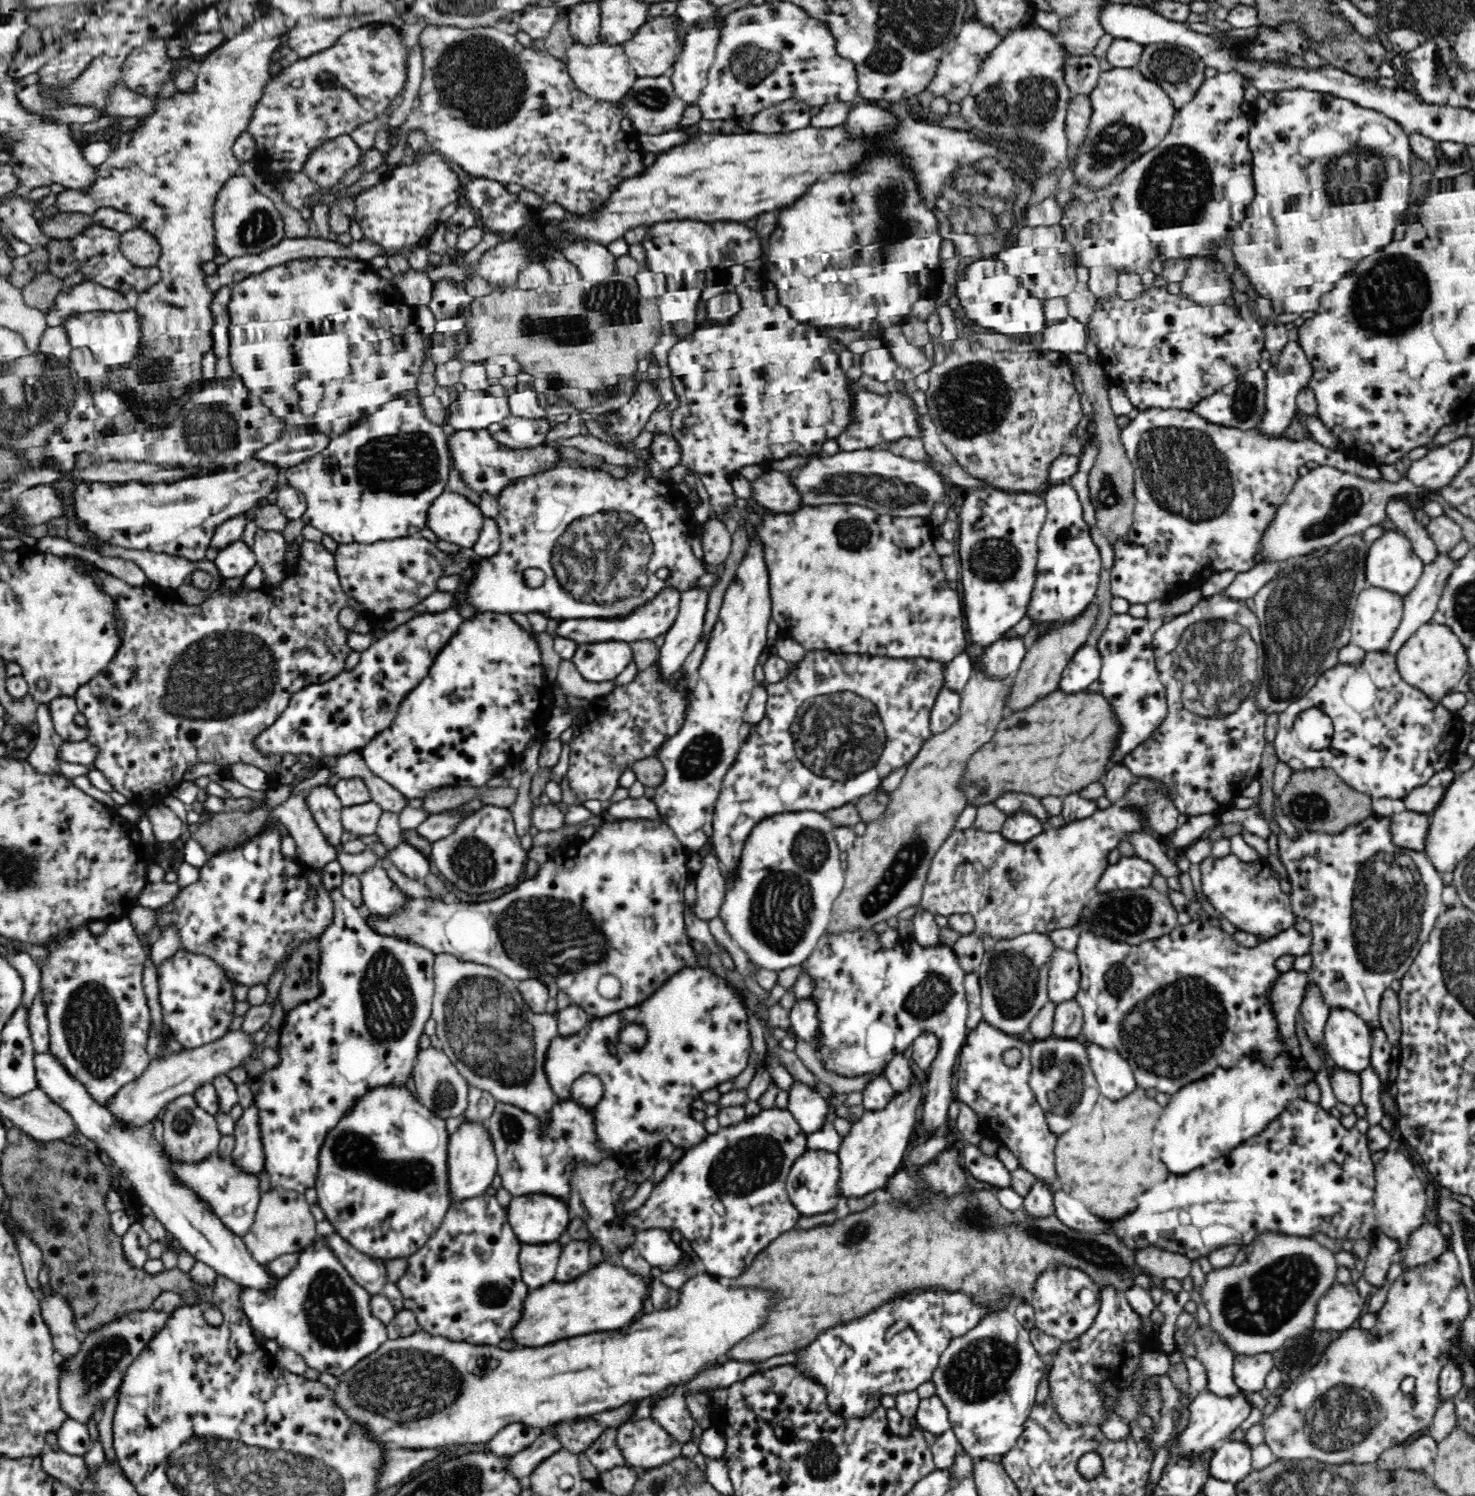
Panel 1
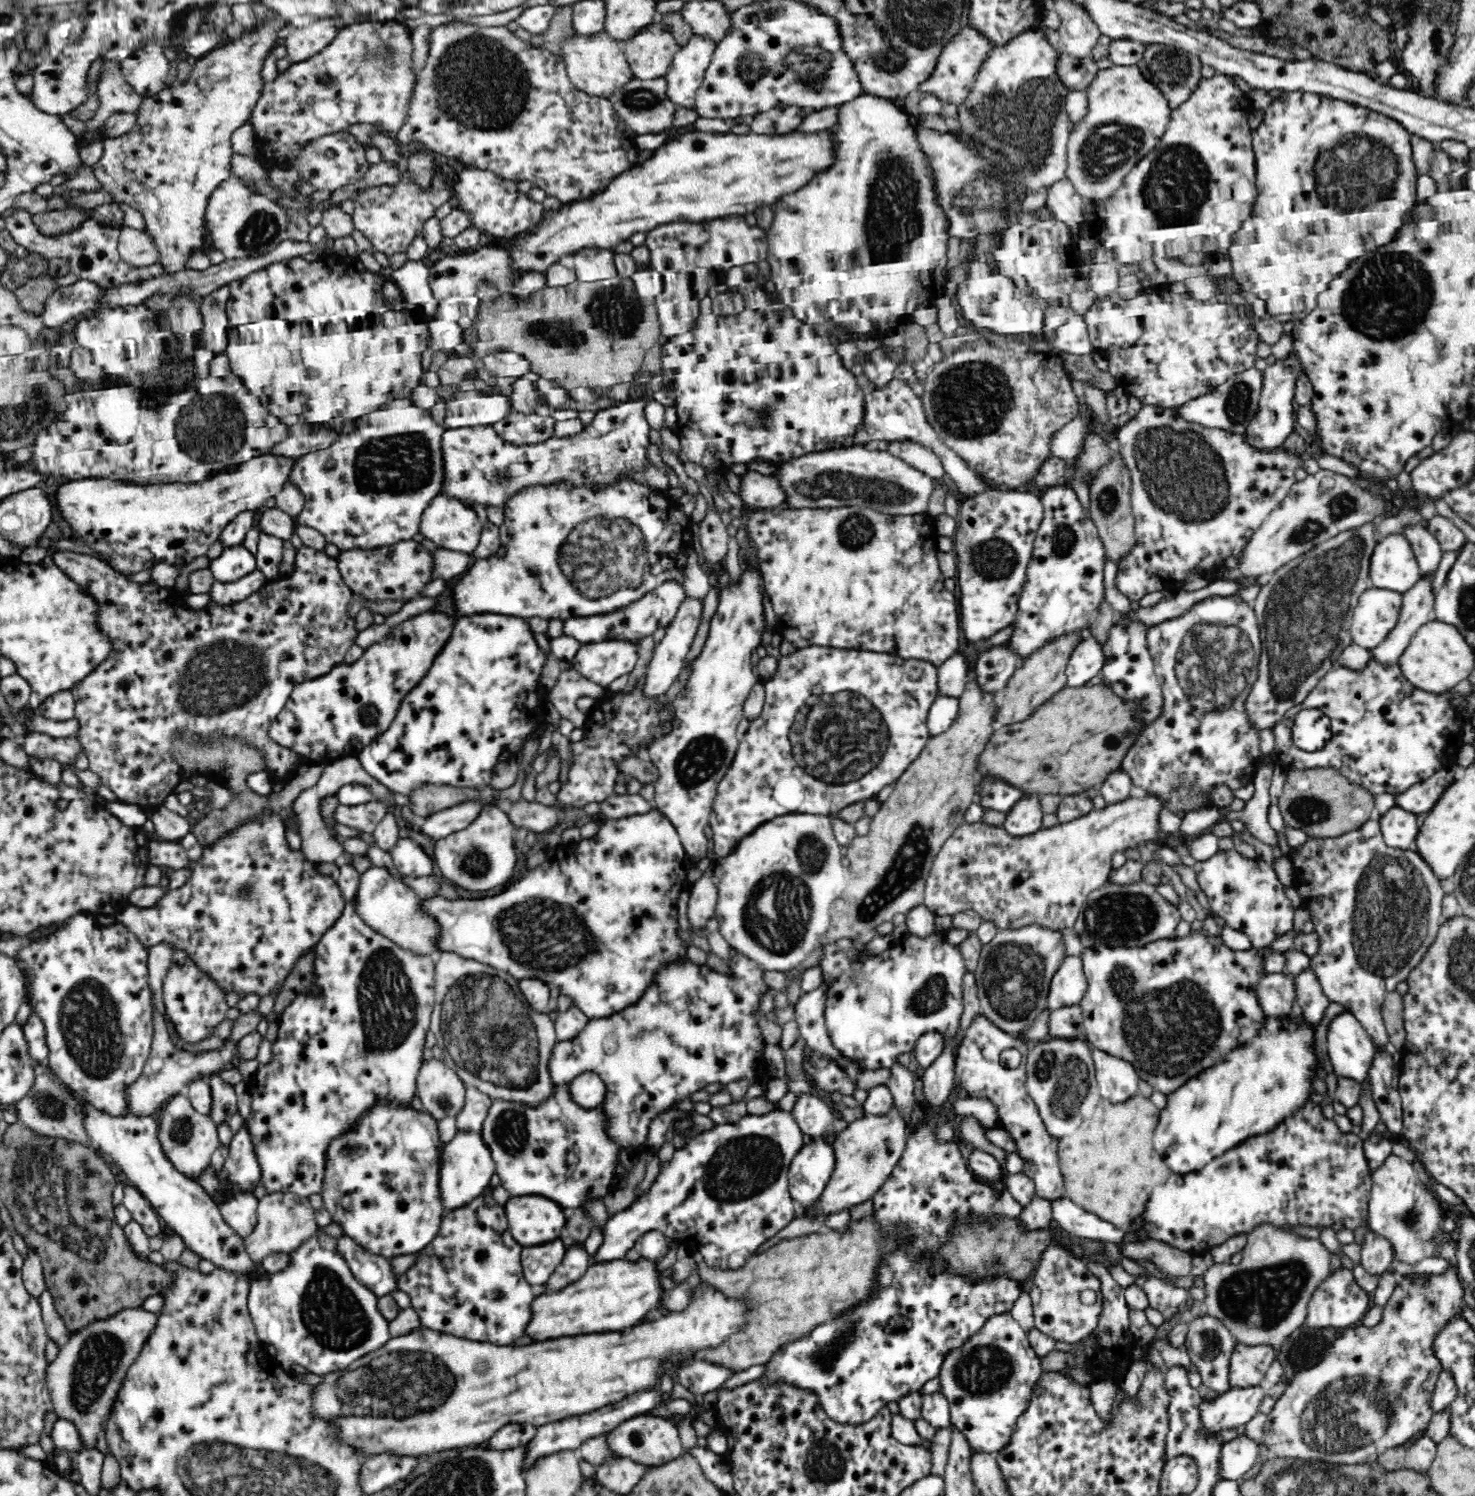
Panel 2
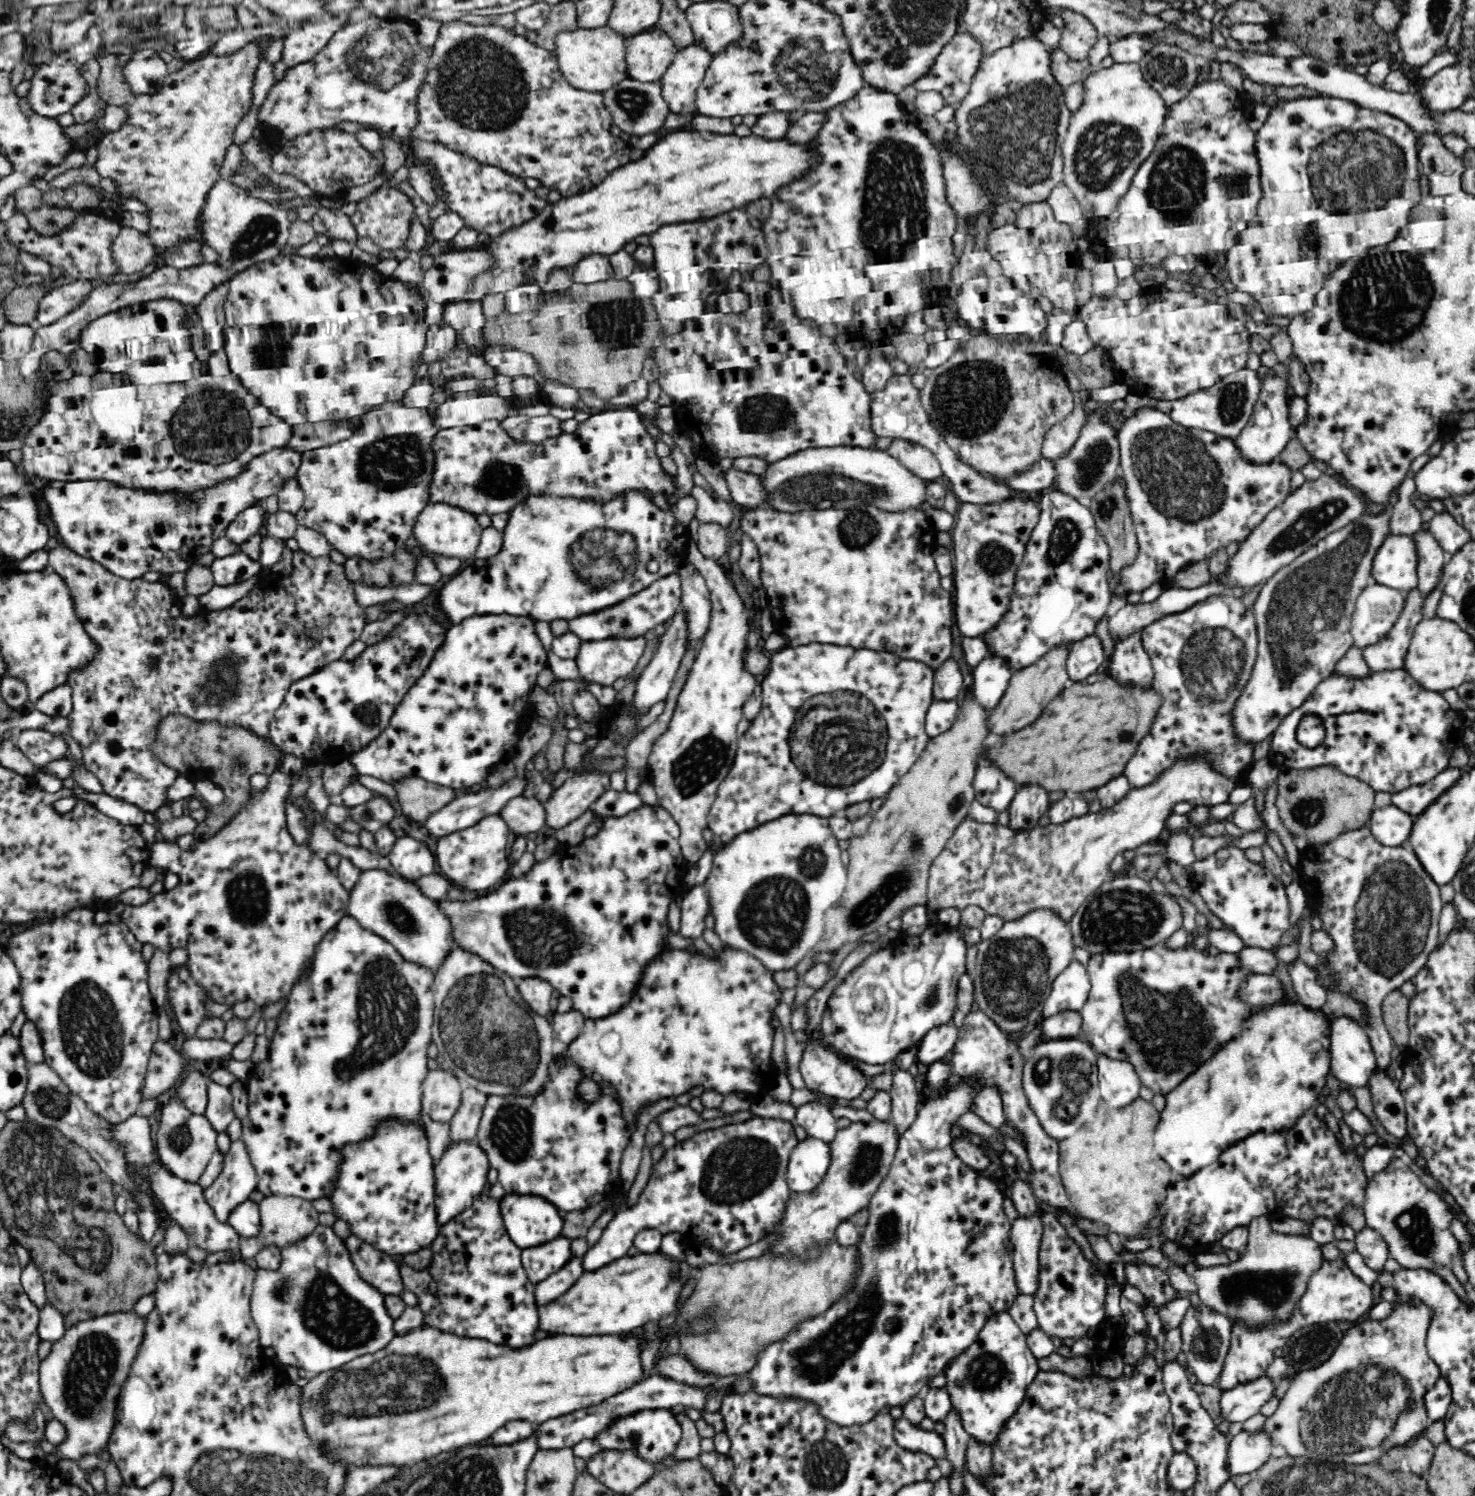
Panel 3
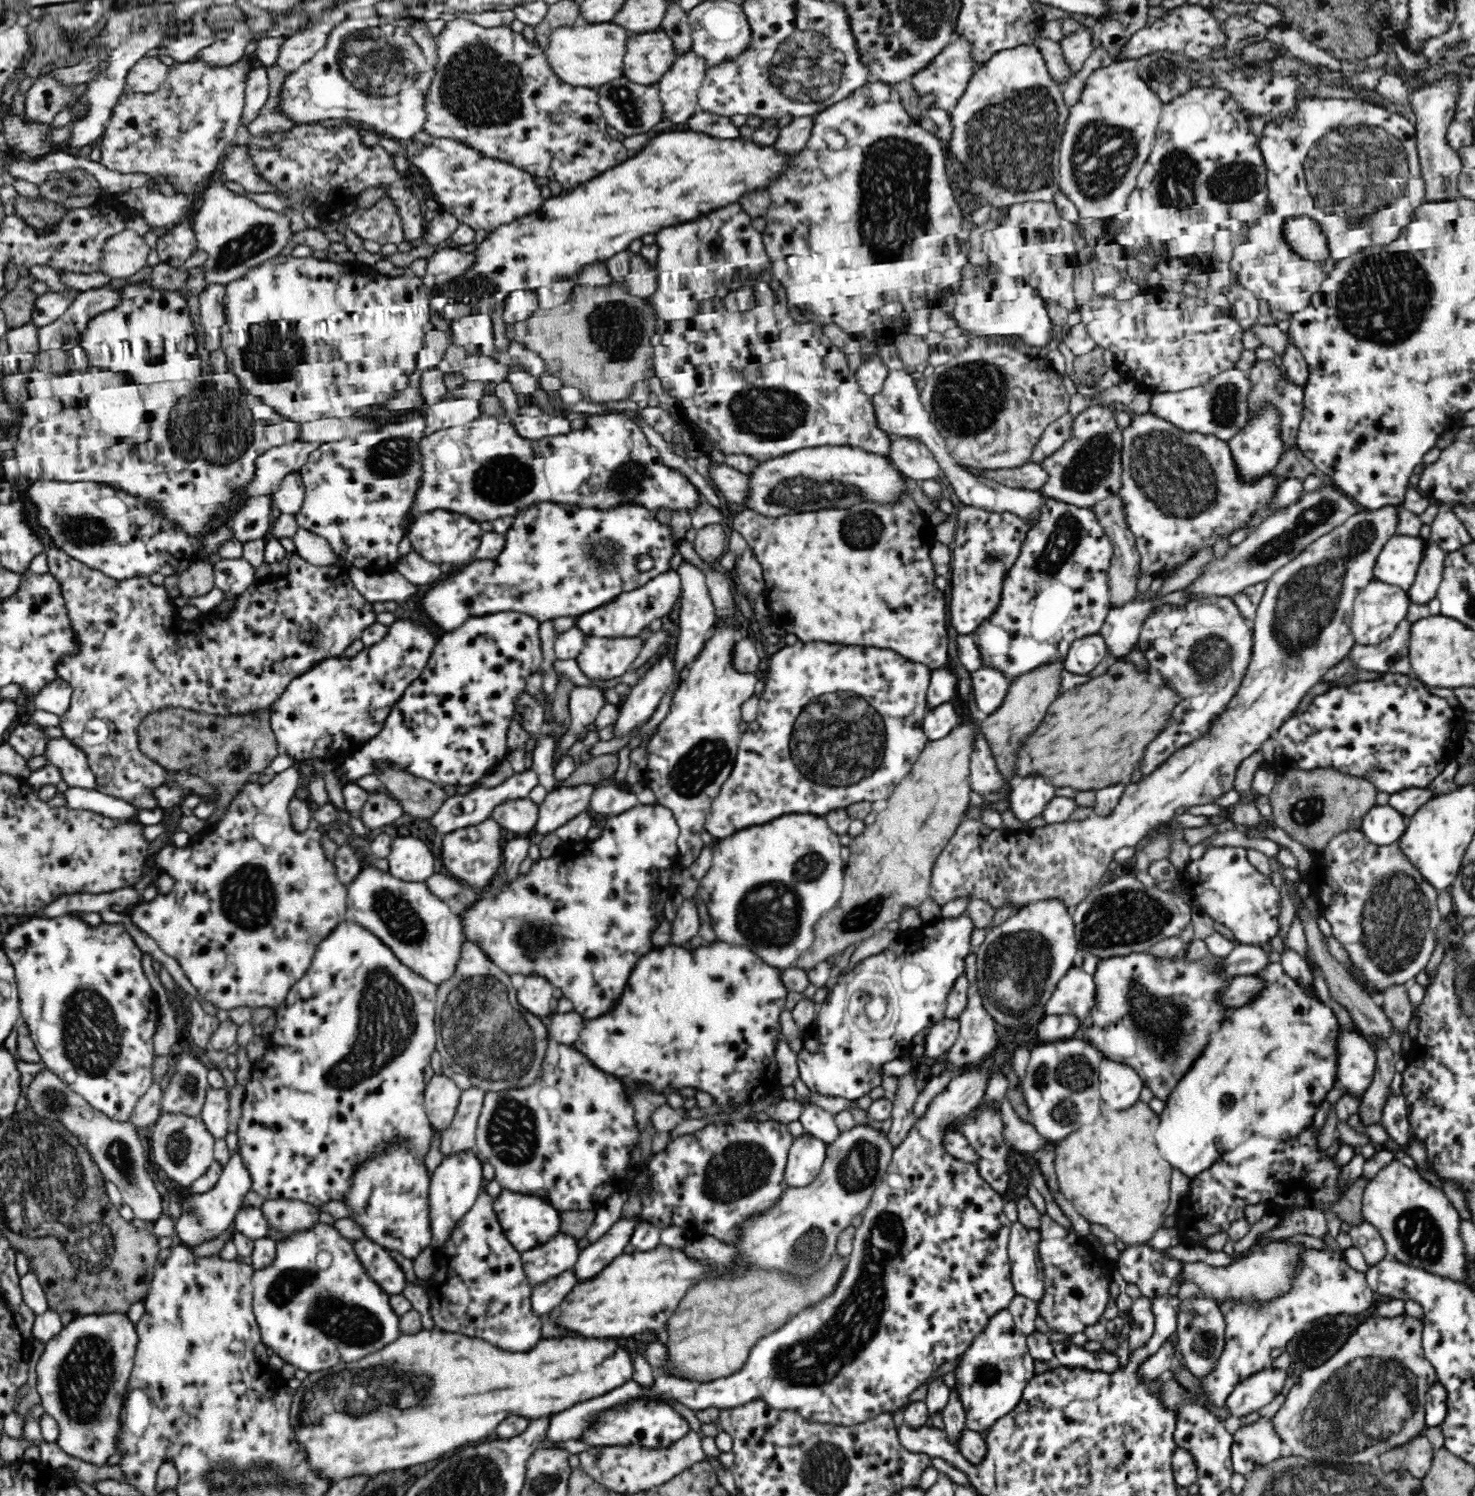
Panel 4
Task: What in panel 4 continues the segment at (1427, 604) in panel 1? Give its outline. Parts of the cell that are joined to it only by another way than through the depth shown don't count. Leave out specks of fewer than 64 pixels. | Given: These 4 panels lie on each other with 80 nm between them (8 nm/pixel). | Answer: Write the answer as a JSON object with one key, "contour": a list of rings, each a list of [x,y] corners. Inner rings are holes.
{"contour":[[[1408,614],[1390,636],[1375,645],[1355,645],[1347,655],[1358,669],[1370,672],[1409,673],[1409,638],[1413,622]]]}

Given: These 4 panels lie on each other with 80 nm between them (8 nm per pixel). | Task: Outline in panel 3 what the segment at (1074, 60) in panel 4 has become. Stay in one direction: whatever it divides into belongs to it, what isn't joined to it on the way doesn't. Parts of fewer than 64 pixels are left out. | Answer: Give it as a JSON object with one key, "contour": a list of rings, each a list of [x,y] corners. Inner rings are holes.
{"contour":[[[1060,7],[1061,17],[1064,19],[1064,28],[1058,40],[1060,48],[1072,60],[1089,58],[1091,48],[1100,36],[1097,28],[1088,20],[1088,17],[1068,7]]]}

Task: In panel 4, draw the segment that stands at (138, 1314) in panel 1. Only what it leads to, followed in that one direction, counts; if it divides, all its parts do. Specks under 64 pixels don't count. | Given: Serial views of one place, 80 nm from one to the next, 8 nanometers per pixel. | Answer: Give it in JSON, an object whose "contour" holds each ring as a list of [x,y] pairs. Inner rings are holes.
{"contour":[[[126,1313],[91,1315],[75,1318],[52,1339],[46,1343],[35,1370],[41,1405],[45,1413],[60,1426],[57,1444],[72,1458],[80,1458],[97,1466],[106,1464],[108,1458],[115,1454],[115,1442],[119,1433],[118,1418],[139,1344],[137,1324]]]}

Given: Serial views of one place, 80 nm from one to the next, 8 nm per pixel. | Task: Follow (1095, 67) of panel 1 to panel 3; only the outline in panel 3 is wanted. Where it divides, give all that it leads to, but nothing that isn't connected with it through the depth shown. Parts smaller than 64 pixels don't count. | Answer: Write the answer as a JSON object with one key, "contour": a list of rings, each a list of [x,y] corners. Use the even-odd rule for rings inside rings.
{"contour":[[[1061,48],[1058,50],[1050,49],[1050,54],[1052,74],[1064,88],[1070,84],[1076,84],[1076,82],[1083,84],[1086,78],[1096,70],[1088,59],[1072,60]]]}

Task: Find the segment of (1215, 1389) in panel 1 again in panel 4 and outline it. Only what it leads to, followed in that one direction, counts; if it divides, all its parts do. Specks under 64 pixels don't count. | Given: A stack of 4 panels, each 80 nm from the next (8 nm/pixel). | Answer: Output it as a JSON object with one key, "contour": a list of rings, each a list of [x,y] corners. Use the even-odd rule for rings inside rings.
{"contour":[[[1202,1296],[1182,1301],[1178,1314],[1178,1344],[1186,1366],[1200,1379],[1210,1376],[1226,1347],[1226,1320],[1220,1306]]]}

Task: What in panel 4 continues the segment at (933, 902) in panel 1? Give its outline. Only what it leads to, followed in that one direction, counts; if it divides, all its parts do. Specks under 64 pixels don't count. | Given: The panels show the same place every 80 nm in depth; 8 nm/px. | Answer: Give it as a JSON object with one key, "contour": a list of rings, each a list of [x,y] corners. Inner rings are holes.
{"contour":[[[1395,506],[1382,507],[1376,510],[1362,510],[1352,516],[1352,518],[1349,518],[1342,526],[1334,528],[1334,530],[1331,530],[1328,534],[1318,538],[1316,542],[1312,542],[1310,546],[1307,546],[1302,551],[1302,554],[1298,554],[1292,562],[1289,562],[1286,566],[1282,566],[1282,568],[1278,569],[1272,575],[1270,580],[1267,580],[1266,590],[1264,590],[1264,596],[1262,596],[1262,600],[1260,600],[1260,604],[1258,604],[1256,618],[1254,618],[1255,623],[1252,625],[1254,630],[1254,646],[1252,648],[1252,658],[1246,676],[1244,676],[1244,680],[1242,680],[1242,684],[1240,684],[1236,696],[1230,701],[1228,708],[1222,712],[1220,720],[1213,725],[1213,728],[1209,734],[1206,734],[1206,737],[1200,738],[1200,740],[1193,742],[1192,745],[1185,746],[1182,750],[1178,750],[1176,754],[1173,754],[1173,756],[1169,758],[1168,762],[1165,762],[1160,768],[1154,770],[1154,773],[1150,774],[1150,777],[1144,778],[1144,780],[1138,782],[1138,784],[1128,783],[1124,794],[1122,794],[1120,801],[1114,810],[1111,811],[1110,815],[1091,814],[1086,820],[1068,820],[1067,822],[1059,824],[1047,824],[1043,828],[1022,827],[1016,830],[1005,829],[999,824],[994,828],[989,828],[987,825],[979,822],[978,818],[966,816],[963,822],[958,826],[952,839],[948,842],[948,845],[944,847],[944,850],[938,855],[934,866],[932,866],[929,899],[940,906],[944,906],[944,904],[948,904],[948,902],[952,902],[952,900],[966,900],[966,902],[968,902],[968,900],[986,901],[987,905],[991,906],[994,911],[1002,910],[1002,908],[1008,908],[1009,906],[1011,913],[1017,913],[1018,910],[1025,909],[1029,904],[1034,902],[1058,901],[1068,910],[1071,910],[1075,906],[1078,906],[1084,898],[1089,896],[1090,892],[1092,892],[1092,888],[1098,887],[1105,882],[1109,874],[1107,870],[1108,864],[1113,861],[1112,858],[1114,858],[1114,854],[1116,854],[1120,848],[1136,847],[1144,838],[1148,838],[1150,834],[1158,834],[1160,828],[1170,822],[1180,807],[1188,808],[1190,806],[1203,806],[1204,804],[1216,803],[1222,798],[1222,794],[1226,794],[1226,792],[1234,788],[1234,776],[1240,763],[1258,751],[1260,746],[1262,746],[1268,738],[1274,737],[1274,734],[1282,724],[1284,724],[1284,721],[1294,710],[1298,710],[1298,706],[1300,706],[1300,702],[1302,702],[1302,698],[1304,698],[1306,692],[1308,692],[1310,688],[1314,688],[1314,684],[1320,683],[1326,672],[1333,666],[1336,666],[1355,646],[1354,637],[1350,630],[1355,599],[1358,597],[1358,593],[1374,580],[1373,568],[1377,556],[1382,550],[1382,547],[1386,544],[1386,541],[1396,535],[1396,521],[1397,514]]]}

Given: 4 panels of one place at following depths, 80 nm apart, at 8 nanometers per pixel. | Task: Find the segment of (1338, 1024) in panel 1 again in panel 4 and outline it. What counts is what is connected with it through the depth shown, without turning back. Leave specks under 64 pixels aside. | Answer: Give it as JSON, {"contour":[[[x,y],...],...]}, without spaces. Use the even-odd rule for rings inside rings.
{"contour":[[[1344,1026],[1338,1027],[1336,1035],[1336,1077],[1339,1084],[1343,1084],[1346,1088],[1346,1093],[1352,1094],[1354,1097],[1362,1096],[1365,1090],[1373,1082],[1373,1077],[1376,1070],[1376,1055],[1375,1050],[1370,1045],[1370,1042],[1366,1040],[1366,1036],[1356,1030],[1356,1028],[1344,1028]]]}

